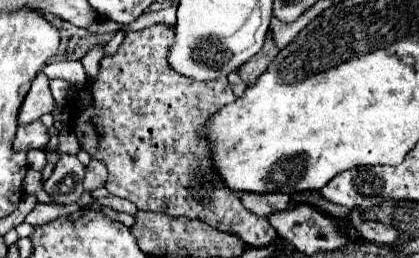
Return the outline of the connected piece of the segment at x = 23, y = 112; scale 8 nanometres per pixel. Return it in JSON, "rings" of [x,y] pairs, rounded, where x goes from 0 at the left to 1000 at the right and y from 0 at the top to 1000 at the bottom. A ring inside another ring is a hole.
{"rings":[[[95,275],[76,314],[76,337],[62,368],[62,391],[53,399],[43,477],[57,484],[57,477],[72,477],[72,469],[86,469],[100,446],[119,438],[129,422],[129,407],[134,399],[129,399],[129,376],[119,360],[119,306],[110,298],[110,283]]]}

